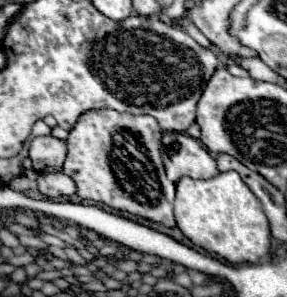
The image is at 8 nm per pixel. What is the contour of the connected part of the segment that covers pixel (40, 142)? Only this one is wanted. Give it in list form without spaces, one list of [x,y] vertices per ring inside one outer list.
[[[52,135],[36,137],[30,143],[28,157],[32,161],[32,169],[42,171],[62,171],[64,159],[66,159],[66,143],[62,139],[56,139]]]

